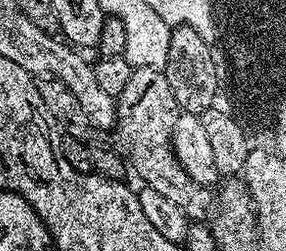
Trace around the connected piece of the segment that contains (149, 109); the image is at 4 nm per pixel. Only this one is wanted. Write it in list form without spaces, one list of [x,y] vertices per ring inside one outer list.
[[[141,67],[132,69],[125,91],[121,91],[117,98],[115,125],[119,129],[124,147],[127,148],[126,160],[133,173],[140,177],[140,182],[179,207],[188,222],[203,223],[212,216],[217,197],[208,186],[196,183],[189,171],[185,171],[185,167],[181,167],[181,163],[175,158],[171,140],[180,112],[177,99],[173,99],[173,87],[169,87],[169,79],[163,71]]]

